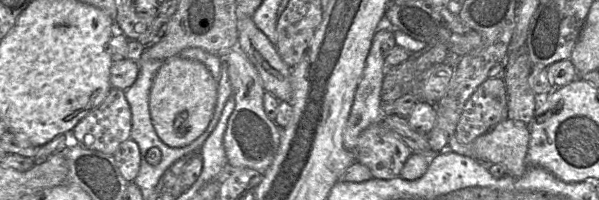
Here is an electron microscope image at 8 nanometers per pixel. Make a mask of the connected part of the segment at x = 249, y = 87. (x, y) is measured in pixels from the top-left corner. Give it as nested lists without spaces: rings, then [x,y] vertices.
[[[239,44],[222,57],[222,61],[227,64],[232,96],[235,99],[235,108],[229,118],[223,140],[228,165],[231,168],[250,168],[264,174],[278,151],[281,129],[265,113],[263,106],[265,89],[260,75]]]

